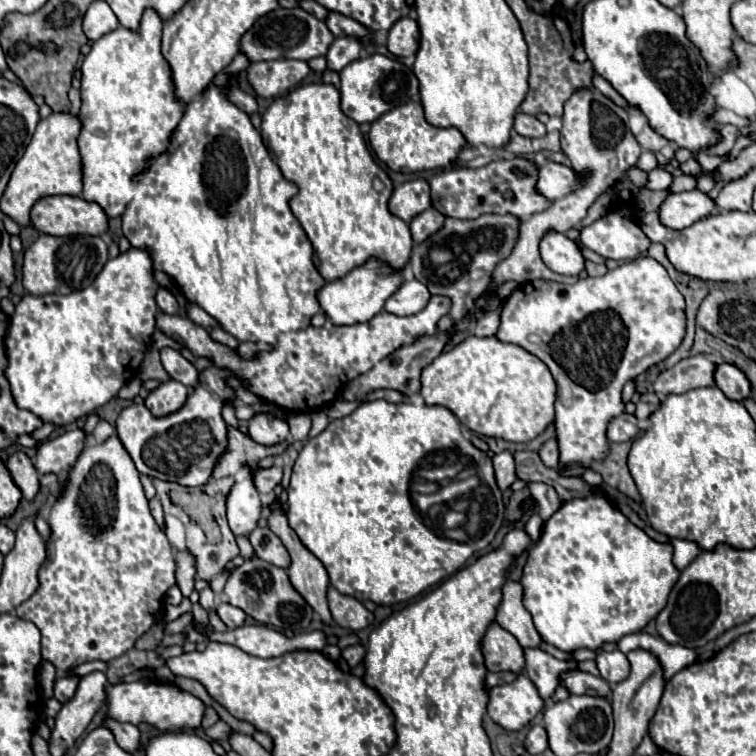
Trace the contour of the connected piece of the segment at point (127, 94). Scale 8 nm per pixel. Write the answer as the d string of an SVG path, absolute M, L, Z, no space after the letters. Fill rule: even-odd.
M146 9L138 29L118 27L92 43L90 53L82 61L82 131L78 137L84 169L84 193L86 201L98 203L108 219L122 217L132 201L132 175L146 169L154 155L160 155L168 147L168 137L178 125L184 105L174 97L174 85L170 79L170 67L160 53L162 19L154 9Z

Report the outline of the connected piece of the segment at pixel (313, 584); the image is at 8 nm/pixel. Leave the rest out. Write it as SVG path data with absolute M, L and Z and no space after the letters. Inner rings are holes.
M272 503L272 513L268 517L268 527L284 541L284 545L288 547L288 553L290 553L290 567L288 567L288 577L290 577L290 583L294 585L294 589L298 589L298 593L306 599L306 603L320 615L322 623L324 625L334 625L334 619L330 617L330 609L328 609L328 587L330 587L330 579L328 579L328 573L324 569L324 565L300 543L298 535L288 527L288 521L286 521L286 515L282 513L282 509L278 507L278 503Z

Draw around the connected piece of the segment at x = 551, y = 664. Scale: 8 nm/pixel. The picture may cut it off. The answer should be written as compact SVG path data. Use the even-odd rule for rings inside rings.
M524 649L524 657L526 657L524 671L532 679L532 683L536 685L536 689L544 701L550 699L554 689L558 687L558 675L564 669L576 667L576 661L570 661L570 659L560 661L552 655L544 653L542 649Z

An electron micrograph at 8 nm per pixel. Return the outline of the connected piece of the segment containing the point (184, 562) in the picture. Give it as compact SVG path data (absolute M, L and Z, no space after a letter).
M176 551L176 583L184 597L190 597L194 591L194 577L196 577L196 565L194 557L186 551Z

